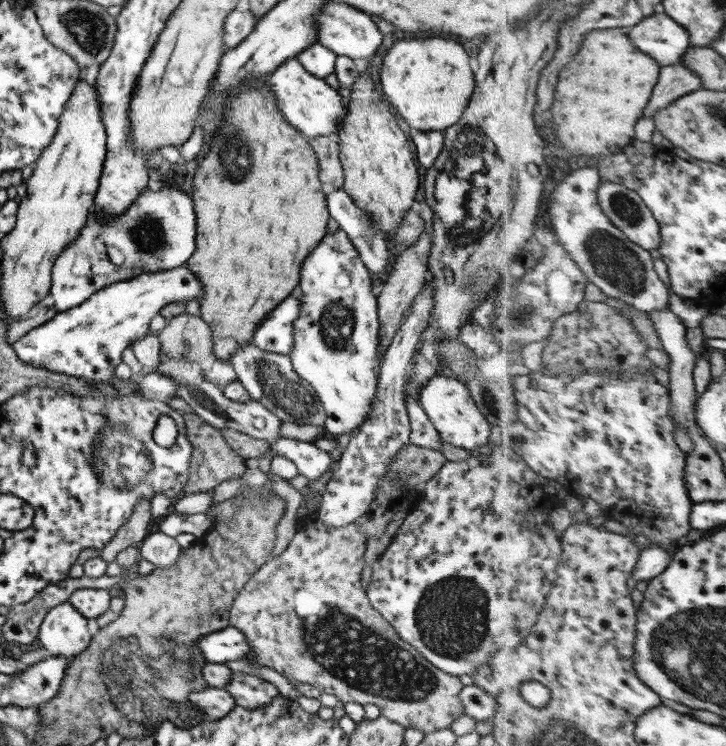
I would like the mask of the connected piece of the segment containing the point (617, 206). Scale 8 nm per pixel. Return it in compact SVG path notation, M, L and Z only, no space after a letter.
M602 182L597 195L605 215L631 242L647 250L660 250L661 224L636 190L615 182Z

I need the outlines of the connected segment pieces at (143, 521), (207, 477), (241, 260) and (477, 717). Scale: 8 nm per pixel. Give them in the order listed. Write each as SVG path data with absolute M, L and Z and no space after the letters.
M141 496L137 500L131 516L128 516L123 524L120 524L117 532L102 547L99 557L106 563L111 562L124 548L131 545L138 545L151 530L151 520L149 500L145 500Z
M193 412L185 414L182 417L185 423L185 431L193 452L189 458L189 472L187 472L187 482L183 484L182 491L184 494L193 494L203 491L211 491L223 480L241 477L245 469L245 459L241 458L229 445L225 442L222 435L223 432L213 426L209 426L207 422L198 418Z
M265 86L259 90L247 88L227 98L225 108L223 124L217 127L217 134L207 138L209 152L195 168L191 190L197 222L195 252L183 265L203 286L199 317L209 326L210 350L217 360L228 360L237 348L249 344L253 330L294 291L299 282L299 266L305 254L325 236L330 219L313 150L305 137L285 122L273 92Z
M470 685L462 686L459 698L463 704L463 715L473 718L481 729L485 729L497 708L493 696L489 696L479 687Z

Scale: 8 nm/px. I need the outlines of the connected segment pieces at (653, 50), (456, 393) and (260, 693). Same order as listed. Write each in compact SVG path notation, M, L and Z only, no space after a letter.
M662 10L627 30L641 50L653 54L663 66L681 62L691 44L689 29Z
M451 373L435 374L419 388L417 397L419 406L438 432L441 441L475 453L486 451L490 444L491 426L475 406L464 379Z
M232 672L224 690L235 700L235 705L246 709L257 709L261 705L267 705L273 697L279 696L278 691L269 682L239 672Z

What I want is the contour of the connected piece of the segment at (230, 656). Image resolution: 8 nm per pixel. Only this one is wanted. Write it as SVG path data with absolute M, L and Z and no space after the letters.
M229 626L196 638L196 648L205 663L239 661L250 653L243 633Z

